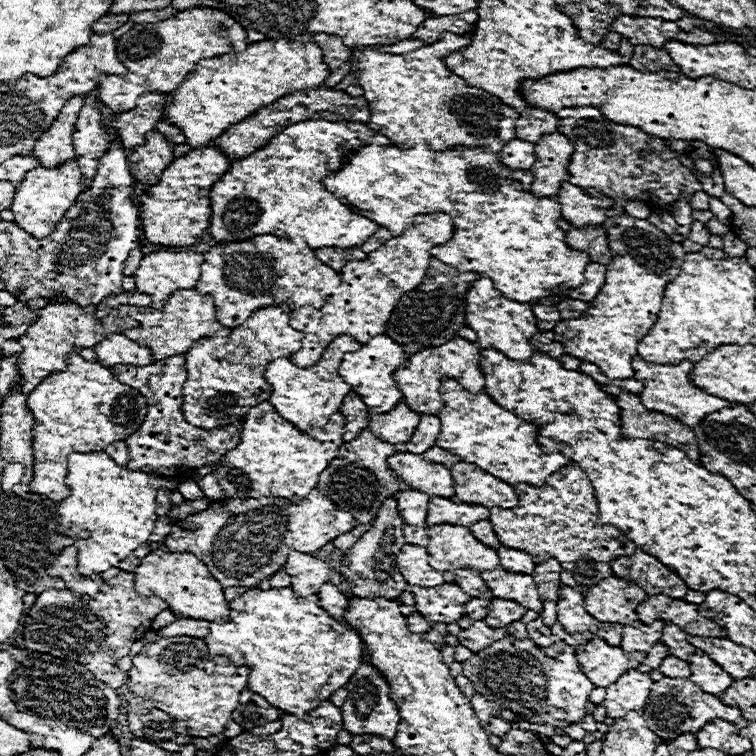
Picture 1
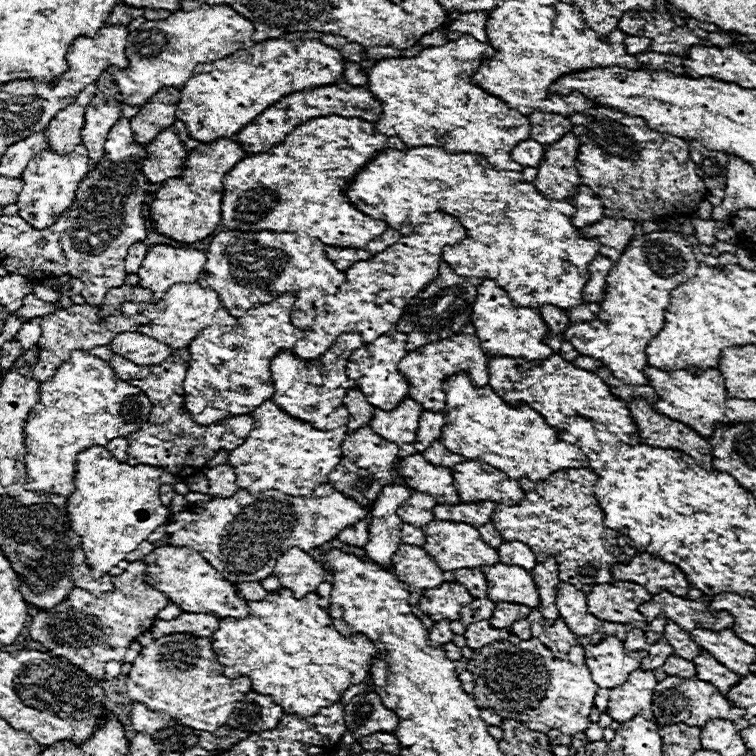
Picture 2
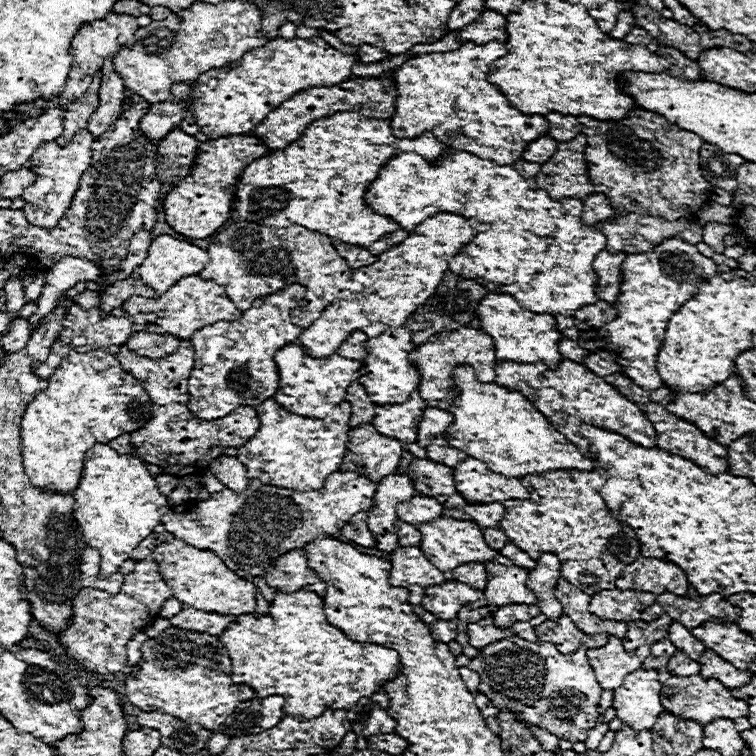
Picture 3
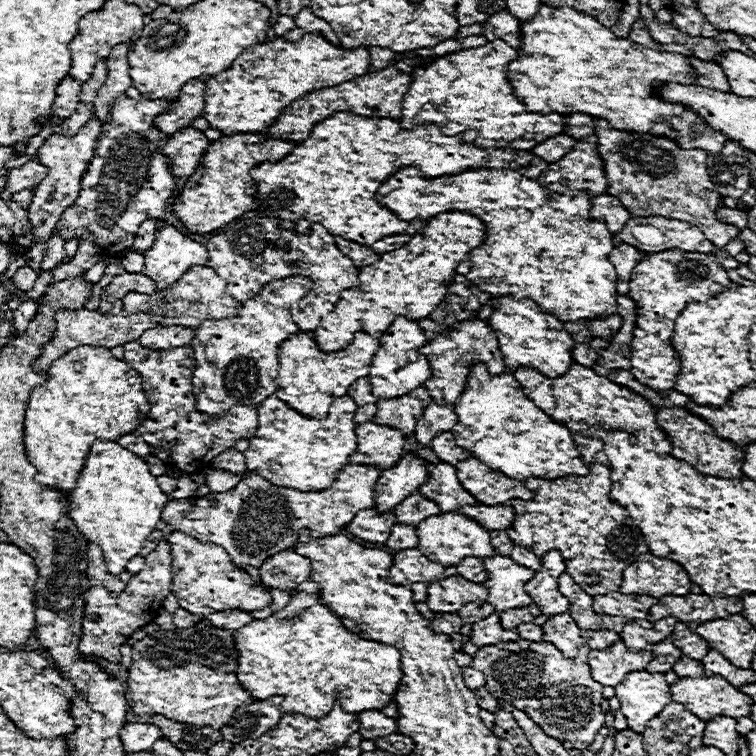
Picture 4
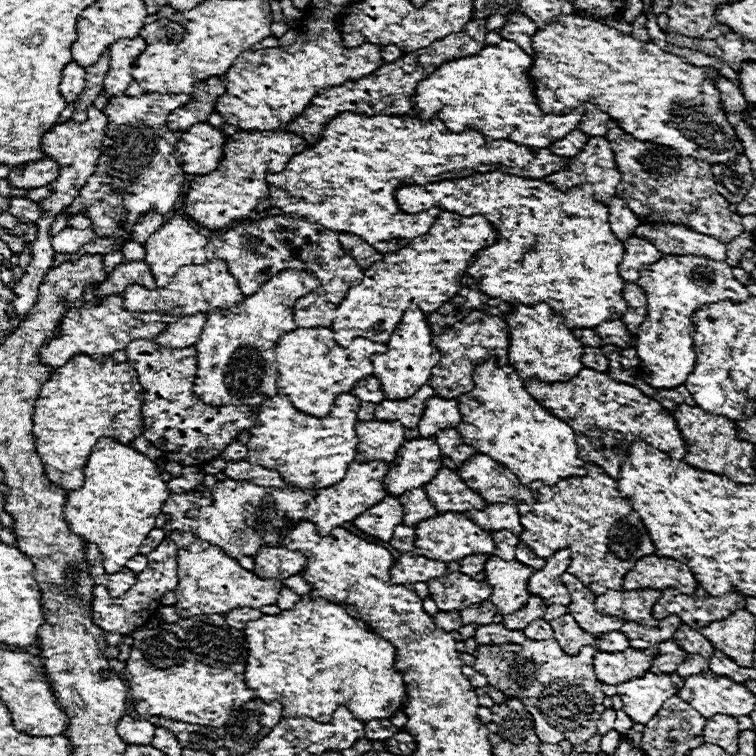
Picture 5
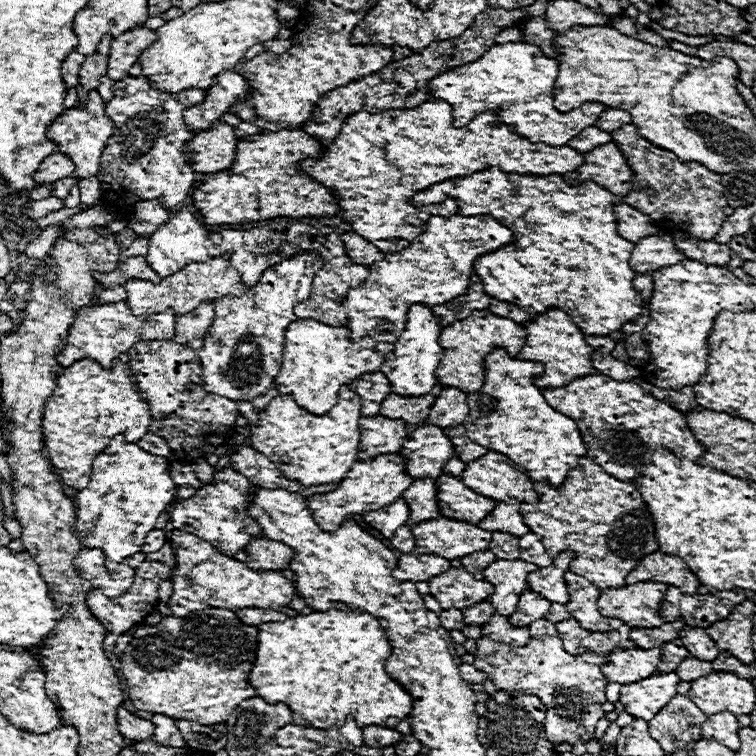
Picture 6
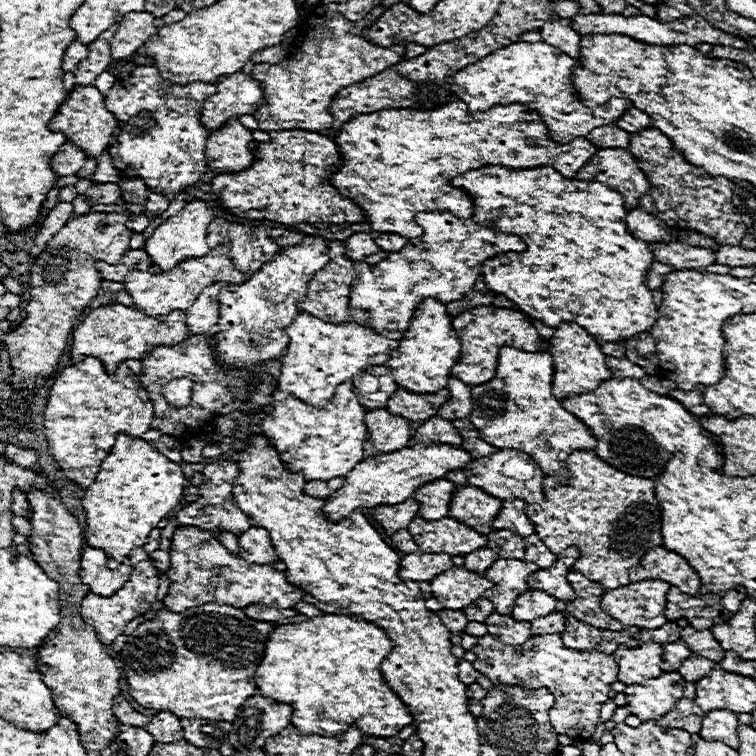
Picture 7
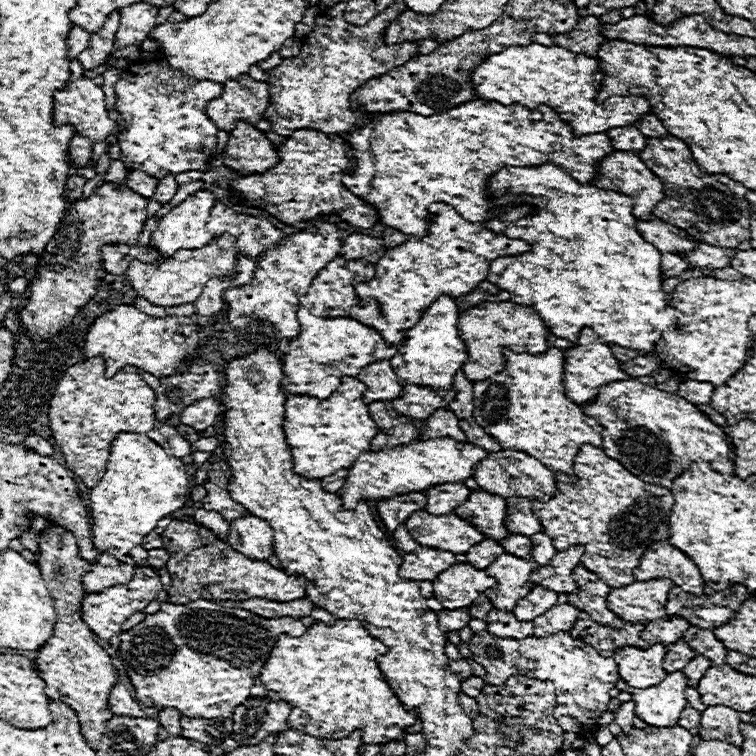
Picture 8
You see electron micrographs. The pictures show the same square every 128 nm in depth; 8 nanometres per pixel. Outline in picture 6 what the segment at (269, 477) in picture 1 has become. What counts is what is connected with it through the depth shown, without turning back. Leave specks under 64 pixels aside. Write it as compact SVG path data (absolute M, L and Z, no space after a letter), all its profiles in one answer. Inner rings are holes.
M346 384L340 386L337 404L322 416L310 414L288 396L276 396L268 402L266 410L260 412L260 418L252 428L252 448L268 454L286 478L298 480L302 486L338 484L358 460L360 408L360 396Z

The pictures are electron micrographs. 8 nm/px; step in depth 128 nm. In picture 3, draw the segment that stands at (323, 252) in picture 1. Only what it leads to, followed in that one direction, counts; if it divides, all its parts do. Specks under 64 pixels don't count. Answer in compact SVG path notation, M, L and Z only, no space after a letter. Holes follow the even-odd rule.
M334 240L332 244L336 246L336 252L338 252L346 262L348 262L350 268L368 266L368 264L372 264L372 262L378 260L378 256L370 254L366 248L360 248L360 246L348 246L348 244L340 242L340 240Z

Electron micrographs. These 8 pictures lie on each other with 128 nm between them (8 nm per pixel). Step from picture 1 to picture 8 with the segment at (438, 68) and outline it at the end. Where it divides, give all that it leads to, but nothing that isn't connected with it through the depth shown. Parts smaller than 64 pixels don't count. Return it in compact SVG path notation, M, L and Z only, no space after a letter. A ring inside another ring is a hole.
M510 46L498 54L486 58L474 72L472 82L476 86L476 96L488 102L524 104L524 106L552 106L560 110L568 124L574 126L576 134L596 134L606 132L612 126L634 126L652 106L642 96L614 96L598 104L596 96L600 92L600 82L604 74L598 68L598 60L586 54L574 54L560 46Z

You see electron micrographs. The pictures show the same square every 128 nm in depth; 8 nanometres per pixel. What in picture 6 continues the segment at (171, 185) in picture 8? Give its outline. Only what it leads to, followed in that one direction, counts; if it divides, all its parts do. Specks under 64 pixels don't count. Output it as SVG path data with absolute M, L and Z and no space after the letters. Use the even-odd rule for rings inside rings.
M154 200L136 202L130 216L130 228L138 236L150 236L168 218L170 218L170 212L160 202L154 202Z

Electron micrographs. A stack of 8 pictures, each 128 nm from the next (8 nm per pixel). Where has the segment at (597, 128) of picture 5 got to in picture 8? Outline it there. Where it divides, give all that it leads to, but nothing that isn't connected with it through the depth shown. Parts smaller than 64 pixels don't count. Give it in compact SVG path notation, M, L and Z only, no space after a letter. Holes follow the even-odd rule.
M648 114L642 122L636 122L634 126L640 126L640 130L644 130L644 134L648 134L648 138L666 138L666 136L670 136L668 130L664 128L664 124L654 114Z

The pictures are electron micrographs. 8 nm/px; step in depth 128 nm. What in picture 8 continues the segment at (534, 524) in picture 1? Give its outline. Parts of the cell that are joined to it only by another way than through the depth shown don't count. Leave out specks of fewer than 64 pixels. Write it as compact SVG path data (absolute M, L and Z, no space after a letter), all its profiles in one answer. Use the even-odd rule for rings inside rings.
M596 446L580 448L580 454L576 454L574 474L578 480L574 482L574 488L560 490L564 496L556 496L550 502L534 502L532 510L544 526L544 534L554 540L558 550L568 550L576 544L590 548L580 564L594 574L600 574L608 586L616 588L632 584L632 570L636 568L638 558L648 550L648 546L668 538L668 518L674 504L672 492L636 478ZM592 548L602 554L592 554Z

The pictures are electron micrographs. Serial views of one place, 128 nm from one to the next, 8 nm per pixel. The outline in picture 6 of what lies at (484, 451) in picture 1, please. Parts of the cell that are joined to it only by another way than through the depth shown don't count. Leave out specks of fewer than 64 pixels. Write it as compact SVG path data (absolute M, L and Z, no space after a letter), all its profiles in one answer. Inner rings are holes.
M504 348L494 350L486 358L486 382L478 392L468 394L468 418L464 420L464 428L468 430L468 438L478 442L480 446L508 454L512 462L518 466L524 466L534 482L548 482L552 486L560 486L568 474L568 470L578 468L578 458L586 456L588 448L580 436L580 430L576 422L560 412L556 412L544 398L542 390L534 384L534 378L540 378L544 374L544 364L542 362L530 362L530 360L518 360L510 356Z

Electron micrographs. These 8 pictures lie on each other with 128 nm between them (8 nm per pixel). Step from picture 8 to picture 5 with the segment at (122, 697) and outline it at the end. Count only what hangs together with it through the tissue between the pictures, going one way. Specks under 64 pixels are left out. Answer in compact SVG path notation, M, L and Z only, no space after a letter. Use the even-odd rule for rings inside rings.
M124 716L118 722L118 734L120 738L124 738L126 744L150 744L154 738L154 730L156 726L146 722L146 720L134 720L130 716Z

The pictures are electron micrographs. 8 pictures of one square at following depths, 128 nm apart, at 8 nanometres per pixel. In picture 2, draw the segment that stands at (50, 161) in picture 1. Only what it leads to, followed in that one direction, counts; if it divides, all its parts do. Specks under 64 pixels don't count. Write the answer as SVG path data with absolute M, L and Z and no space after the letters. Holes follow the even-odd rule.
M96 84L86 86L84 94L80 94L80 98L76 98L72 106L60 110L60 114L52 118L52 122L46 128L50 150L58 154L68 154L76 148L76 144L80 142L80 130L84 128L86 106L94 96L96 96Z

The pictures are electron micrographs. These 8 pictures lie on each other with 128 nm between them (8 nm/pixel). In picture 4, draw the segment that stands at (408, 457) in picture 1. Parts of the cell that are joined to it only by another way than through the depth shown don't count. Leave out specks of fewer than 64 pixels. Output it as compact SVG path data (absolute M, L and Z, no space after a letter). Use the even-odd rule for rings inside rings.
M428 464L428 470L432 478L424 486L420 486L420 494L430 498L432 502L438 504L440 512L454 512L462 506L476 506L476 498L468 494L458 478L456 478L456 468L450 464Z

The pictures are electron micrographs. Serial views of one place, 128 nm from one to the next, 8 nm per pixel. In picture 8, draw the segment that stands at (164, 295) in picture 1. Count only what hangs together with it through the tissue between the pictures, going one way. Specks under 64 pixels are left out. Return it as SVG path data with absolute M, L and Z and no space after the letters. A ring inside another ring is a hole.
M198 190L198 192L190 194L184 202L180 202L176 208L172 208L164 218L160 218L158 228L150 236L152 248L160 250L160 254L164 254L166 258L170 258L180 248L194 250L194 248L206 246L206 242L212 240L212 234L206 228L206 222L208 222L208 216L210 216L212 206L214 206L214 194L212 192Z

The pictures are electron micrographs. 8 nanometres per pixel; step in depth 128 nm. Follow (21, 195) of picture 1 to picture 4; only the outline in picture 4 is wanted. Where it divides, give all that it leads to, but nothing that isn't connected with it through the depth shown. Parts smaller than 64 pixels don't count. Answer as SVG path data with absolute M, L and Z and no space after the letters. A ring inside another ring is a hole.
M92 114L90 122L86 126L80 128L80 132L76 136L64 136L64 134L52 134L40 148L38 148L38 162L48 166L48 178L44 178L44 182L40 182L40 186L34 188L34 198L32 204L28 206L28 220L32 224L32 234L34 234L34 244L30 246L30 252L26 256L28 266L36 270L36 274L42 272L42 258L46 254L46 246L48 240L52 236L52 230L56 228L56 222L60 218L60 214L80 196L82 190L82 176L86 174L90 160L94 156L94 146L98 136L102 134L102 124L100 120Z

